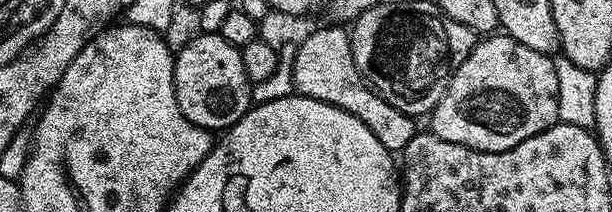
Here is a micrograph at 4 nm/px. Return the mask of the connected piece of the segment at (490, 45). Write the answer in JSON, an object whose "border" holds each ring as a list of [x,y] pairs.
{"border":[[[487,35],[455,70],[445,95],[429,114],[430,132],[477,151],[509,151],[559,121],[552,58],[506,35]]]}

